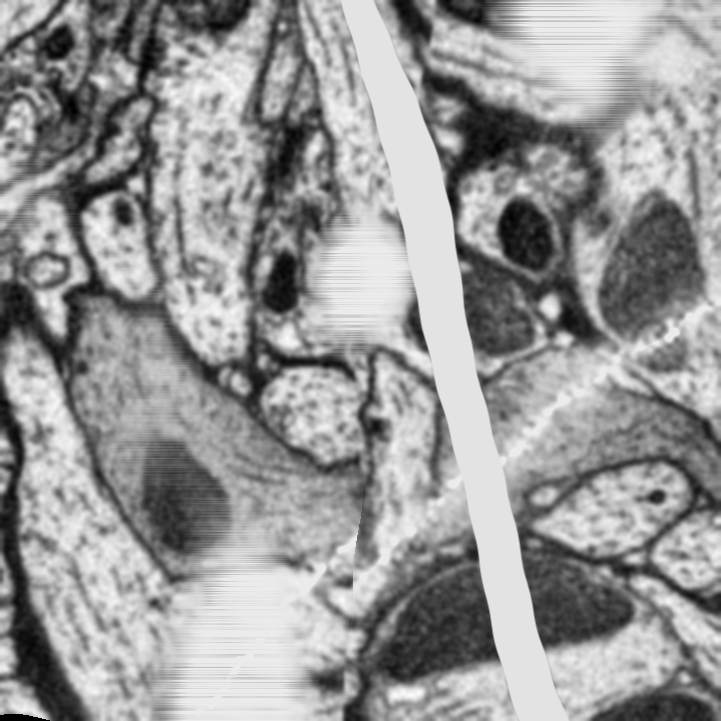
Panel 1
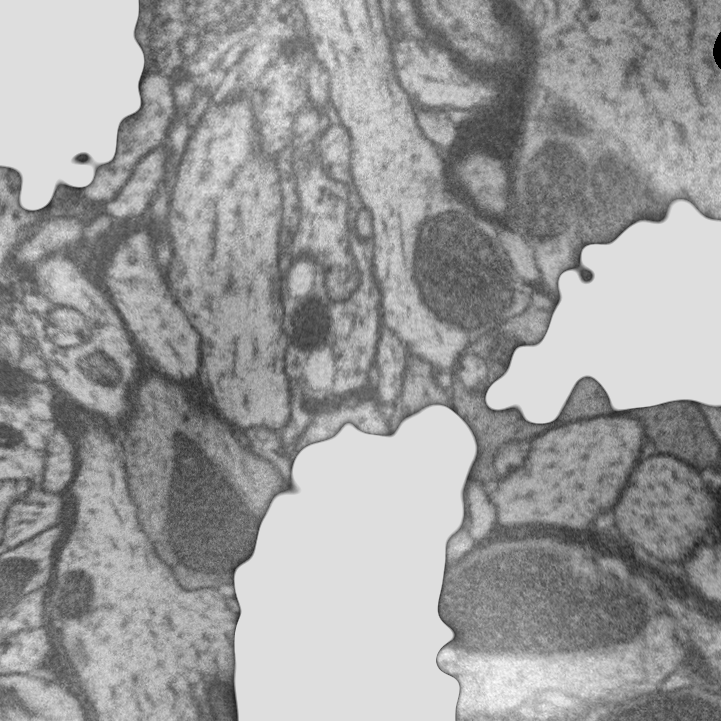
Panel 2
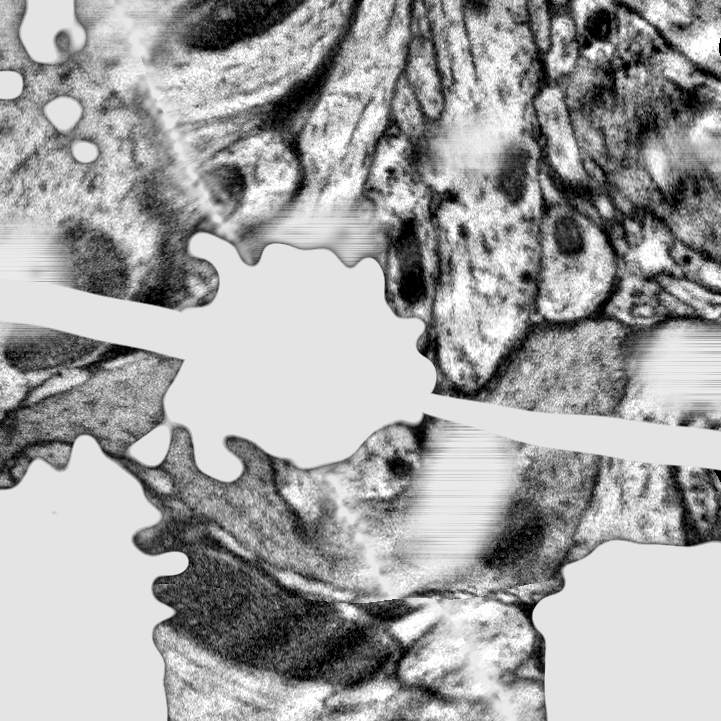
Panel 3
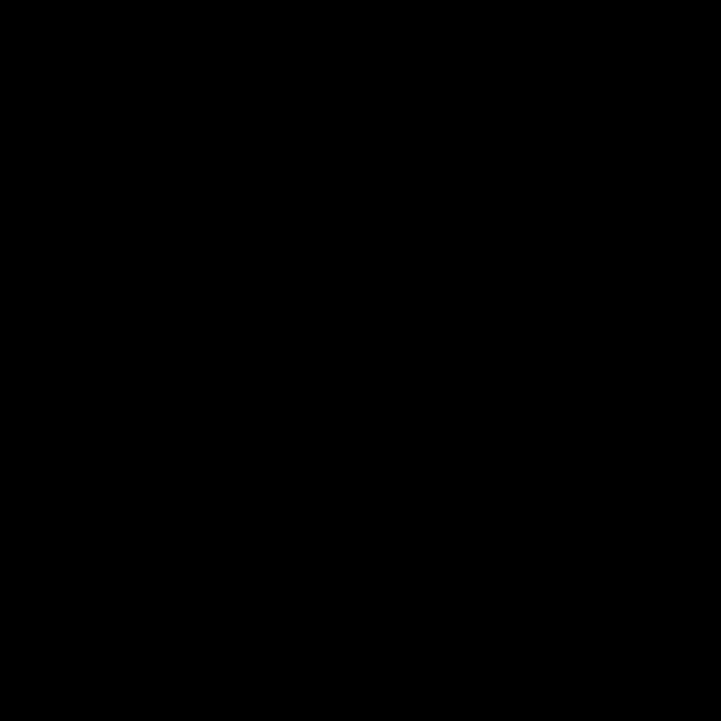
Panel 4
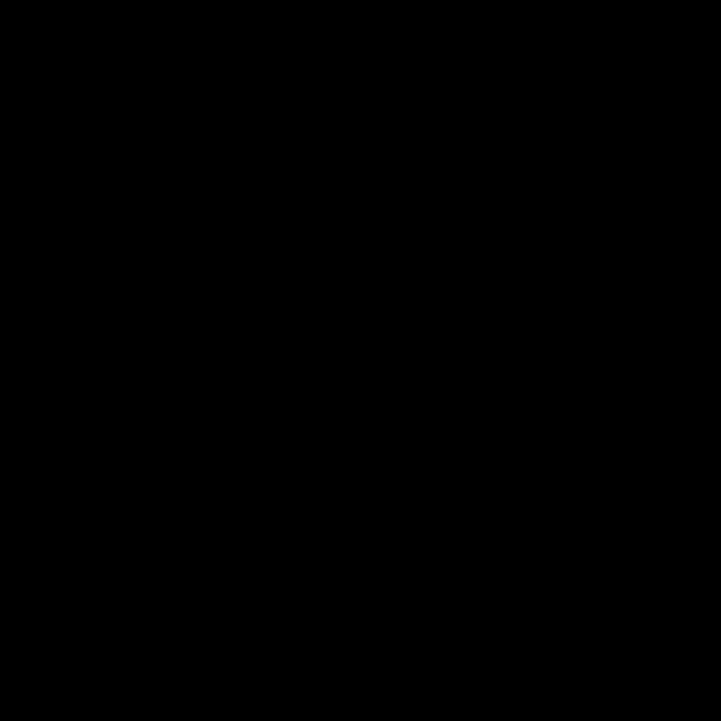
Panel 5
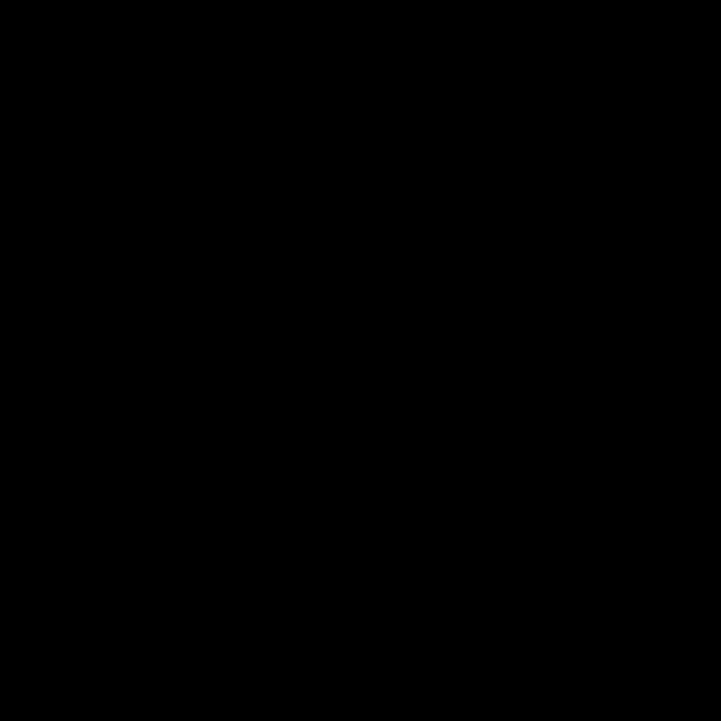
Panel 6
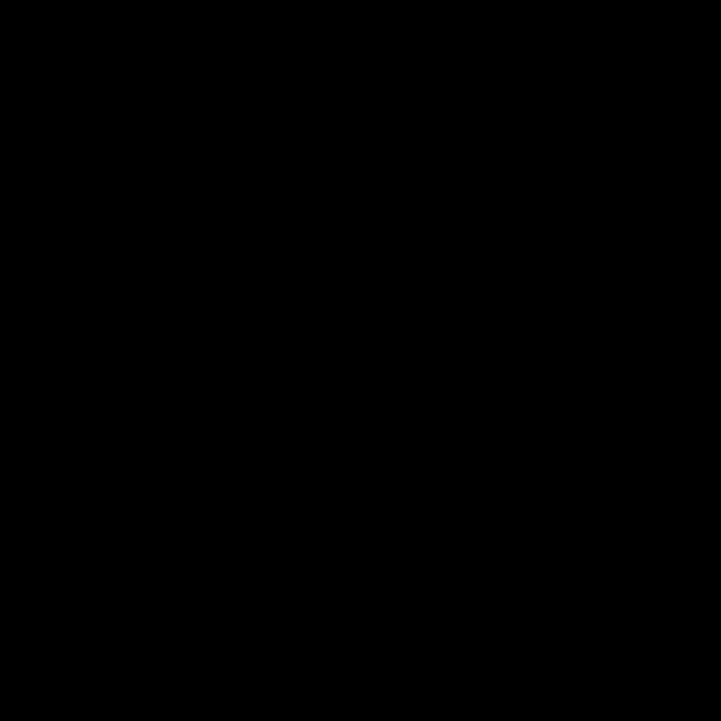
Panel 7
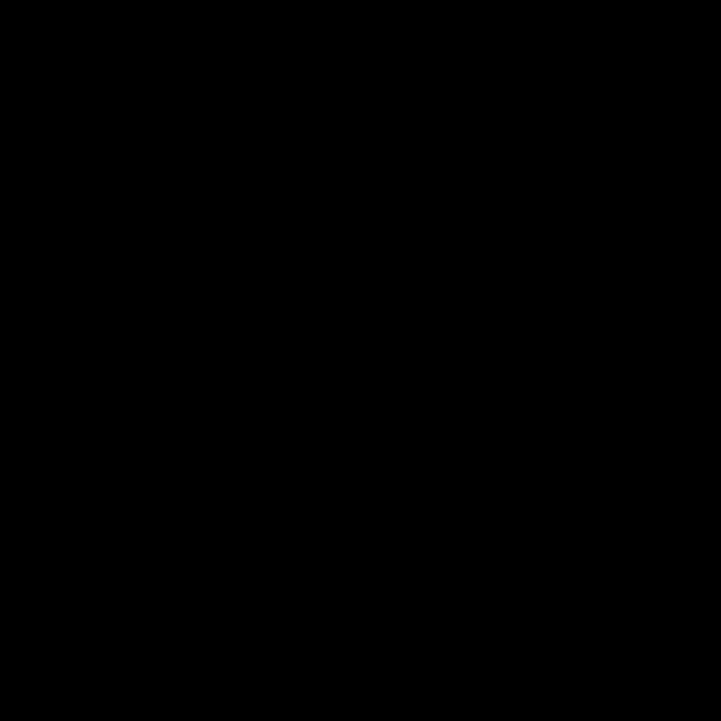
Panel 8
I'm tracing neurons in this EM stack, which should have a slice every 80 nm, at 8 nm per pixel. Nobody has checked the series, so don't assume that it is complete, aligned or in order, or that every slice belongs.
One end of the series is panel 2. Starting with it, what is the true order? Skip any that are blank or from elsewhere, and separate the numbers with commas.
2, 1, 3

